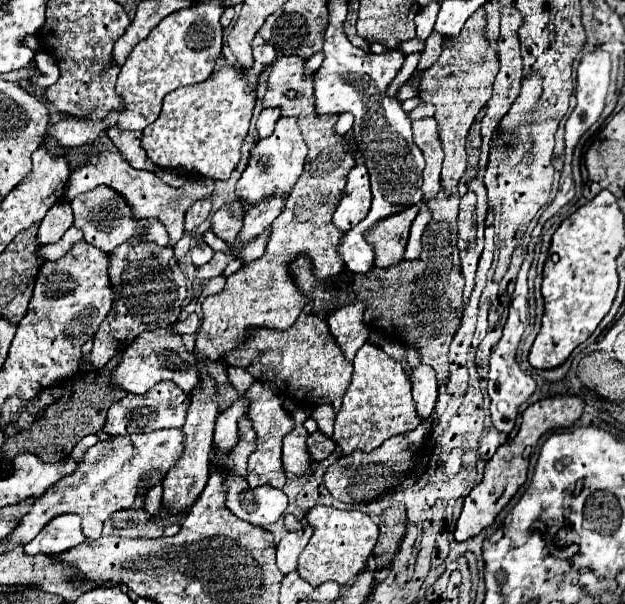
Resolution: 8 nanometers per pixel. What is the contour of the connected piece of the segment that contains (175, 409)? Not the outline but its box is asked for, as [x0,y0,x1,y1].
[105,382,189,436]

